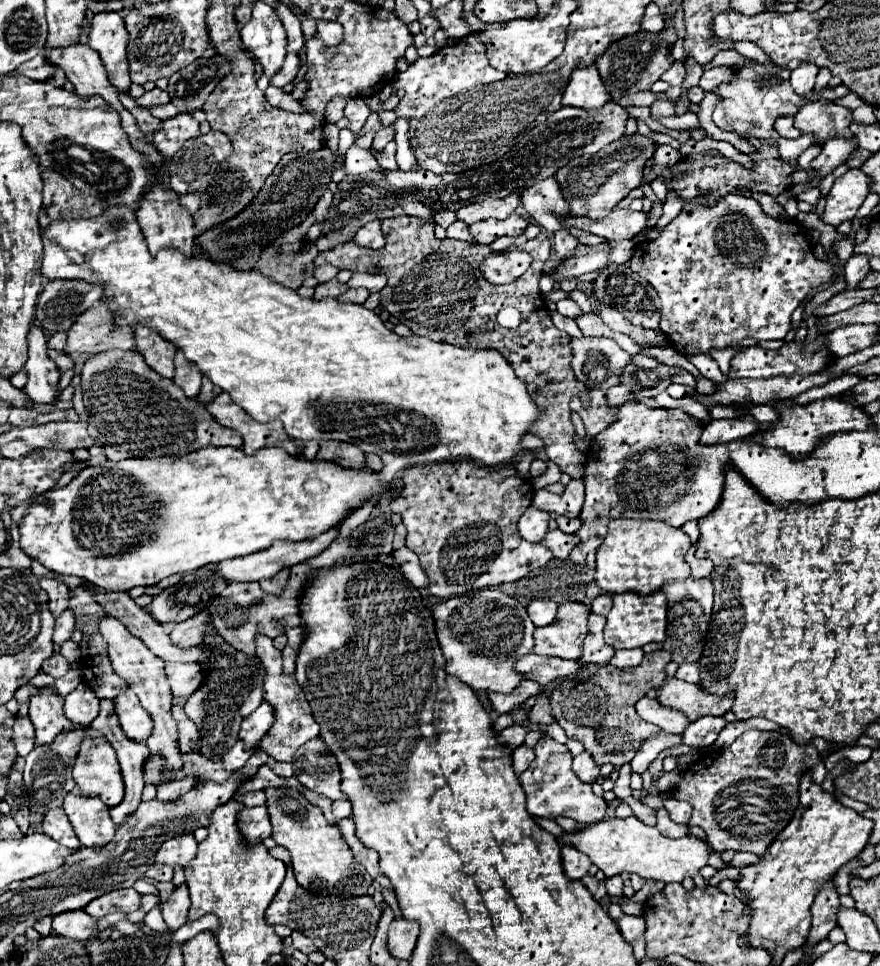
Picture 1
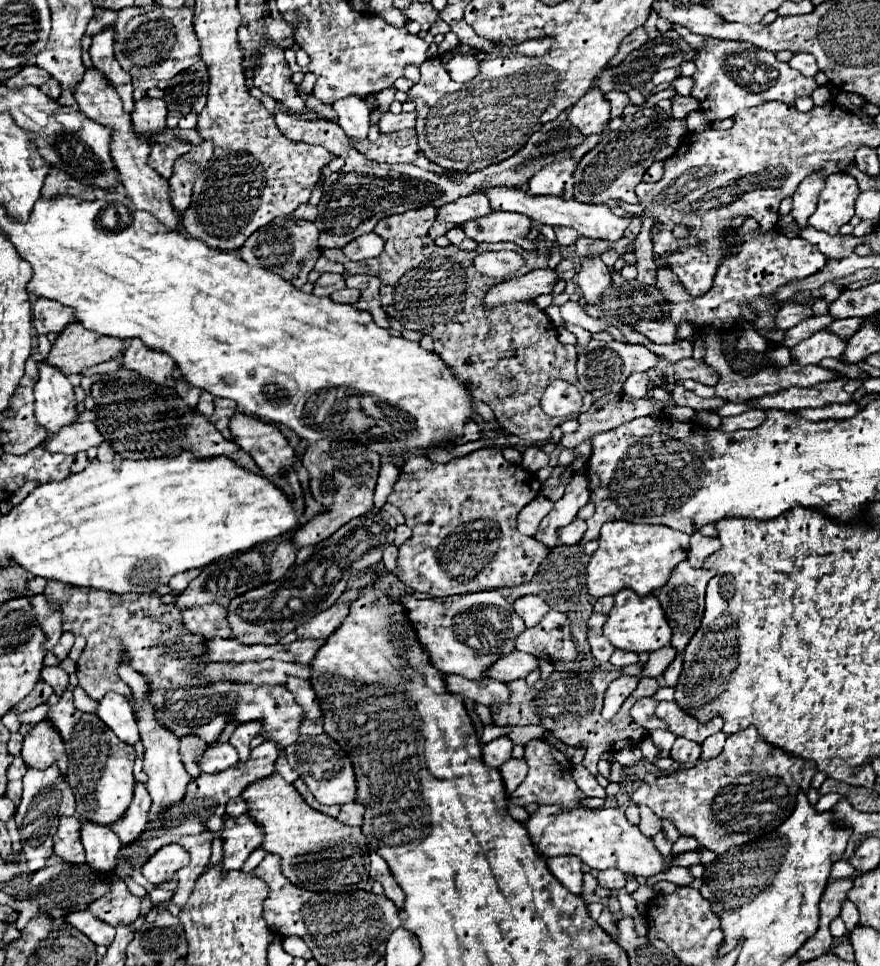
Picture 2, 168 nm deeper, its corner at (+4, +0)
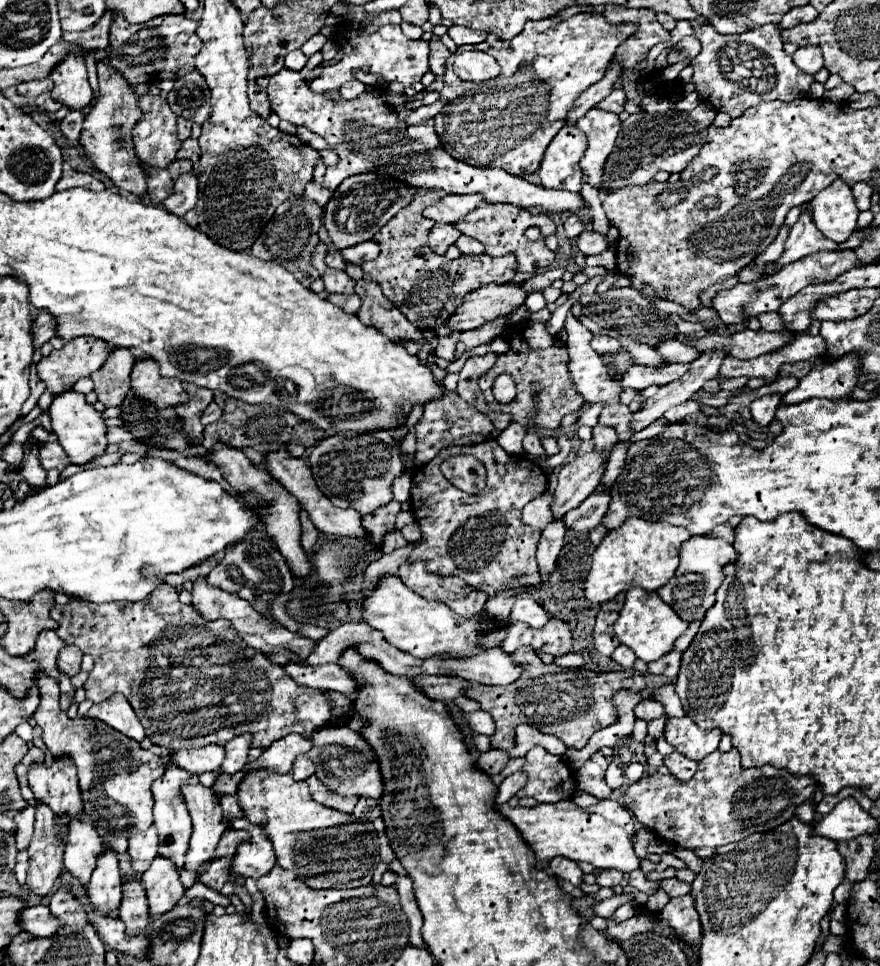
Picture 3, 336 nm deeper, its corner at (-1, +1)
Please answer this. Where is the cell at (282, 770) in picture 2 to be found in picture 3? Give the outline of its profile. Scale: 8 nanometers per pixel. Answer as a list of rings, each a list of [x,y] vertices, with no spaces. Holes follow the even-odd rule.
[[[304,754],[304,756],[298,756],[296,762],[294,762],[294,770],[292,770],[294,778],[300,782],[300,780],[306,780],[314,774],[314,762]]]

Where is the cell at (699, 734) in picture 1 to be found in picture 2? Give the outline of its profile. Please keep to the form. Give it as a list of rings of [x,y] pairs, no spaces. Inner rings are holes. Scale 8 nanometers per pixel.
[[[677,737],[675,745],[671,747],[671,757],[677,759],[679,763],[697,761],[699,755],[701,755],[701,745],[691,739],[685,739],[685,737]]]

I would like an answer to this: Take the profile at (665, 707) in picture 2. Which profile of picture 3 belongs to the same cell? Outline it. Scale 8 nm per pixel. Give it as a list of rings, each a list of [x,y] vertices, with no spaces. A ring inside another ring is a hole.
[[[688,716],[684,718],[668,718],[666,740],[676,748],[676,752],[688,756],[690,760],[700,762],[704,756],[718,750],[722,732],[716,730],[700,730]]]

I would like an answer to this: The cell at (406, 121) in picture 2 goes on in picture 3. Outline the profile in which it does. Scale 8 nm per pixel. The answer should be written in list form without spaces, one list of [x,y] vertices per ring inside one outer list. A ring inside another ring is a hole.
[[[440,98],[438,102],[434,102],[434,104],[428,104],[428,106],[420,106],[420,108],[416,108],[414,112],[410,112],[410,116],[408,116],[408,124],[416,124],[416,122],[424,122],[424,120],[430,120],[430,118],[434,118],[436,114],[440,114],[440,110],[442,110],[442,106],[444,104],[448,104],[448,100],[446,98]]]

